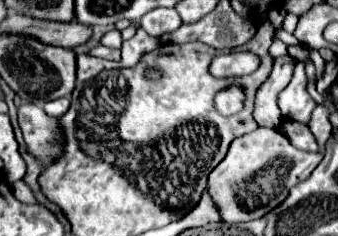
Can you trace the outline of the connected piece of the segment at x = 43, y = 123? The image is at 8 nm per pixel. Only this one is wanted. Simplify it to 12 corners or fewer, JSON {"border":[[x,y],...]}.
{"border":[[18,107],[28,151],[48,165],[62,155],[58,119]]}

